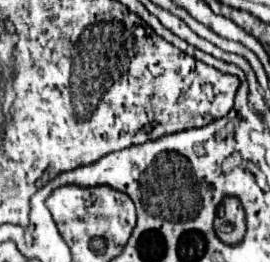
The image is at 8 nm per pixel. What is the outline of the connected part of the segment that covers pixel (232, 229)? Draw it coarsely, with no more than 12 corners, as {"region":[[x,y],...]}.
{"region":[[238,197],[222,199],[214,219],[218,237],[242,241],[246,219]]}

